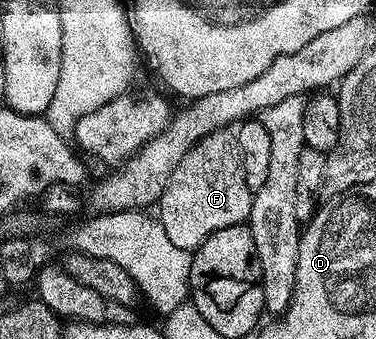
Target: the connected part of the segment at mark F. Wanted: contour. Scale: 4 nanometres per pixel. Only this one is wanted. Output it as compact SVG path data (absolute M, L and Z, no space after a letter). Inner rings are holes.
M235 129L215 130L195 142L190 152L186 152L186 156L178 160L174 172L170 172L170 180L158 203L158 217L162 228L166 228L166 236L170 236L171 242L177 248L195 252L214 232L249 221L253 193L254 191L246 184L242 172L242 152L238 152Z

